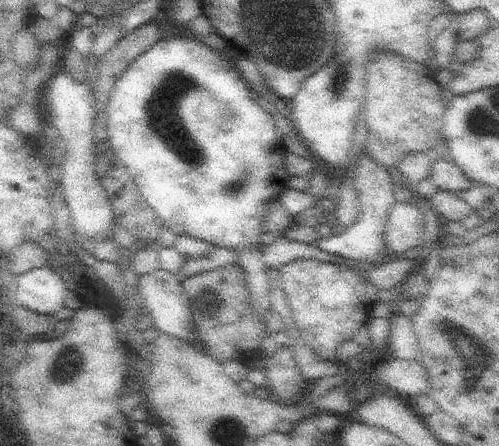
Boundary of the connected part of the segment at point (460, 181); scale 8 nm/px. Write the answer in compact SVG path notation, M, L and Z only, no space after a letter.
M443 153L440 159L433 162L429 179L436 188L456 194L474 186L470 178L451 159L443 157Z

